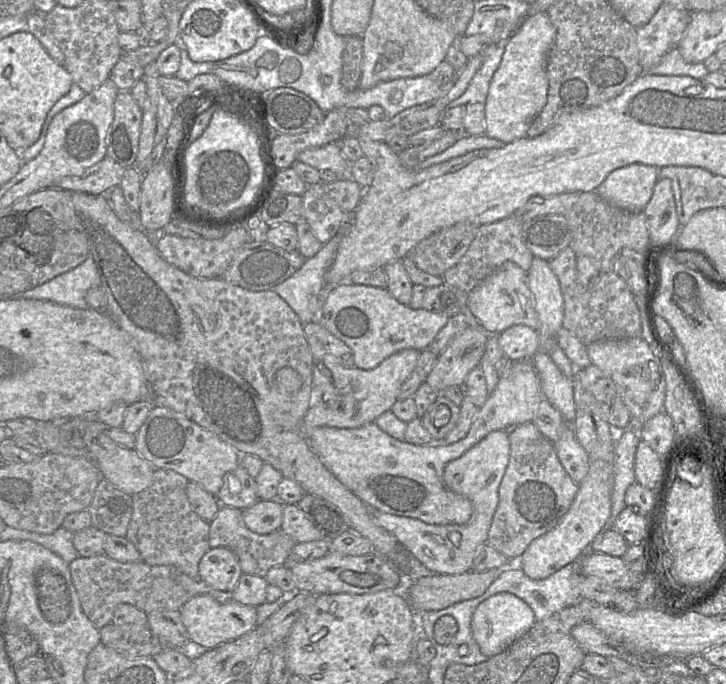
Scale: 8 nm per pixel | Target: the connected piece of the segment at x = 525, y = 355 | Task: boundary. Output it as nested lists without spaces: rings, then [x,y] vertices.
[[[513,325],[500,333],[499,345],[508,361],[531,359],[539,350],[539,335],[529,326]]]

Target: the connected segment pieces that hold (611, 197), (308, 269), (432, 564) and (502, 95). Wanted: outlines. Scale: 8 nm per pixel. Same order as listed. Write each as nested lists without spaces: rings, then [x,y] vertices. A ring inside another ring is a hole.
[[[630,164],[612,171],[598,186],[597,194],[626,211],[642,212],[650,201],[658,181],[659,168]]]
[[[342,233],[335,235],[314,257],[306,259],[298,271],[271,289],[285,300],[303,325],[314,321],[309,299],[325,287],[325,275],[334,261],[341,237]]]
[[[496,430],[490,432],[462,456],[446,464],[443,472],[443,481],[445,485],[455,493],[469,499],[473,505],[473,513],[469,521],[465,524],[428,524],[416,518],[399,516],[371,509],[373,520],[378,526],[394,535],[398,542],[408,551],[410,556],[414,556],[435,574],[451,575],[470,571],[478,548],[487,540],[488,529],[498,504],[498,489],[509,462],[509,455],[510,441],[508,430]]]
[[[548,12],[529,14],[504,43],[504,53],[489,86],[485,102],[485,134],[504,143],[527,137],[535,117],[547,103],[547,56],[554,44],[556,29]]]

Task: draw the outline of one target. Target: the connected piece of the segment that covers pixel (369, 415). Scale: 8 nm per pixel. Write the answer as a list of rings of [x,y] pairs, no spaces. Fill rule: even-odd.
[[[404,349],[369,370],[313,358],[309,409],[302,424],[306,438],[307,433],[315,427],[357,428],[374,422],[397,401],[402,384],[415,370],[419,354],[420,351],[416,349]]]

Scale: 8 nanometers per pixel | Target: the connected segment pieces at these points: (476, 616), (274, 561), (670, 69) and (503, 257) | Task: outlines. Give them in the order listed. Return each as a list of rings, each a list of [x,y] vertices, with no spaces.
[[[501,592],[490,596],[477,606],[472,615],[471,630],[480,651],[489,658],[521,638],[535,622],[534,612],[529,605],[514,594]]]
[[[220,506],[210,522],[209,545],[211,548],[226,547],[239,559],[241,571],[245,574],[264,577],[271,567],[287,565],[287,558],[296,542],[280,529],[269,534],[252,532],[245,524],[241,509]]]
[[[678,46],[670,49],[663,59],[648,72],[652,75],[689,76],[699,80],[703,80],[708,73],[704,63],[686,62]]]
[[[516,216],[478,226],[477,233],[463,258],[442,275],[445,283],[457,287],[467,293],[475,288],[488,275],[503,263],[511,261],[528,271],[534,256],[525,245],[522,237],[523,222]]]

